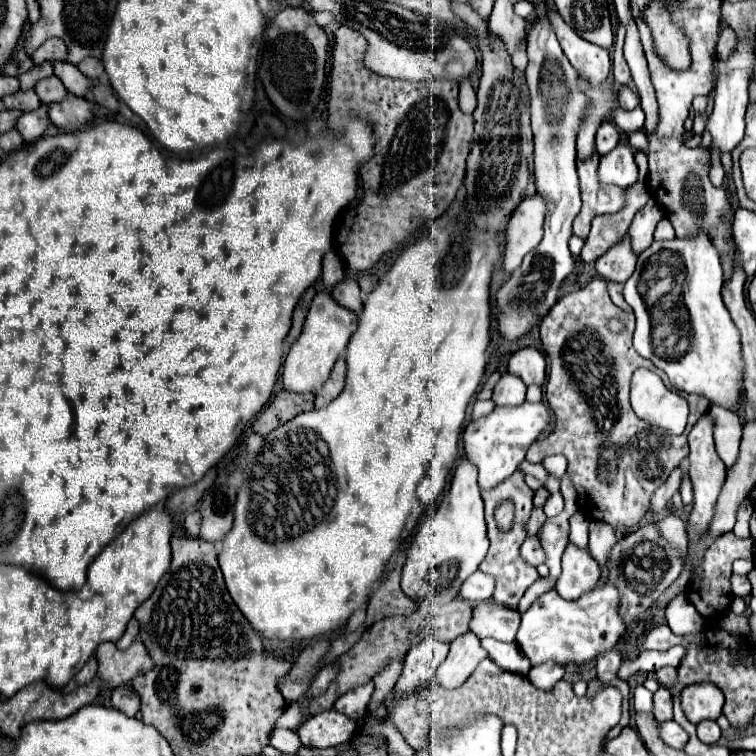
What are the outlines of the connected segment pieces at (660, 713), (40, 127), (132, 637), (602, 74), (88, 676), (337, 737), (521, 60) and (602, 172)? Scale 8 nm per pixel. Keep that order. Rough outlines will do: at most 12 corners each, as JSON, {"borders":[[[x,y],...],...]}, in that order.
{"borders":[[[660,687],[654,693],[654,717],[672,719],[672,695]],[[48,105],[24,113],[16,129],[26,143],[48,127]],[[136,619],[128,623],[126,633],[116,641],[118,649],[128,647],[138,639]],[[556,11],[546,15],[572,67],[590,85],[612,67],[608,51],[578,37]],[[96,659],[84,665],[84,669],[76,675],[78,685],[88,685],[94,681]],[[331,709],[308,717],[296,733],[304,747],[350,741],[356,721]],[[520,43],[512,55],[512,65],[520,71],[526,69],[526,45]],[[620,143],[600,157],[598,181],[634,185],[634,151]]]}

